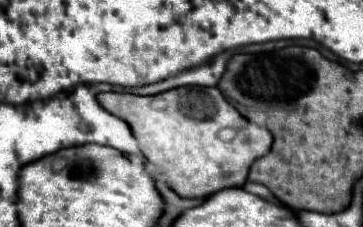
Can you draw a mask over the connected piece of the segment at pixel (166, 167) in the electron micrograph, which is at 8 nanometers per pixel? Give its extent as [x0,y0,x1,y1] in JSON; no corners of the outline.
[96,87,272,199]

